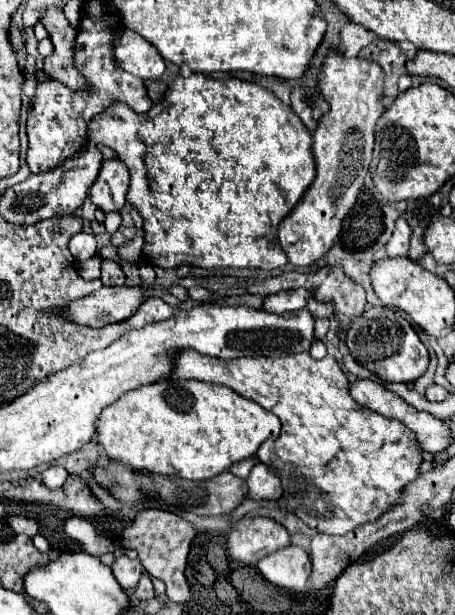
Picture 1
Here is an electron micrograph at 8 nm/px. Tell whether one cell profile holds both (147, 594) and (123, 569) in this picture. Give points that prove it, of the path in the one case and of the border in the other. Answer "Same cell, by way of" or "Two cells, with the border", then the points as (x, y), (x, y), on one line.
Two cells, with the border (132, 595), (136, 590), (137, 584), (139, 583), (141, 576), (144, 574), (144, 571)

